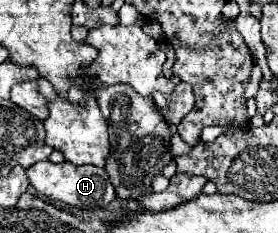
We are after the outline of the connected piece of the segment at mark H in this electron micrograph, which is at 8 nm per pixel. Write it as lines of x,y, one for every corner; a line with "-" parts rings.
39,161
27,169
27,177
41,197
55,199
73,207
105,207
115,199
115,187
111,185
105,167
73,165
69,161
63,161
63,163

